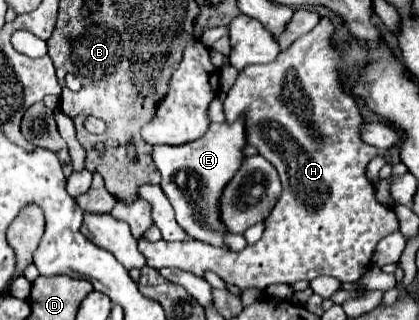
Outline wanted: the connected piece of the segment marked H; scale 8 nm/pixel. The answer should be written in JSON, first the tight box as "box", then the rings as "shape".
{"box":[138,18,398,290],"shape":[[[322,18],[322,20],[318,22],[318,26],[314,26],[314,30],[310,30],[308,34],[304,34],[302,38],[298,38],[298,42],[294,42],[288,50],[282,50],[274,62],[262,64],[262,66],[246,66],[246,70],[240,70],[240,72],[238,72],[238,78],[236,78],[236,82],[234,82],[234,86],[232,86],[232,88],[228,90],[228,94],[226,94],[226,100],[224,100],[224,114],[226,114],[226,120],[228,120],[228,122],[234,122],[240,114],[244,114],[244,118],[246,118],[248,144],[252,144],[254,148],[258,148],[258,152],[260,152],[266,160],[270,160],[270,162],[274,164],[274,168],[278,170],[280,180],[282,180],[282,188],[284,188],[284,190],[282,190],[282,196],[280,196],[280,200],[276,202],[272,214],[266,218],[266,230],[264,230],[262,238],[260,238],[256,244],[246,246],[242,252],[230,252],[230,250],[224,252],[222,248],[216,248],[216,246],[210,246],[210,244],[204,244],[204,242],[198,242],[198,240],[184,240],[184,242],[166,242],[166,240],[160,240],[160,242],[150,242],[150,240],[146,240],[144,236],[140,236],[140,238],[138,238],[138,250],[146,256],[148,266],[154,266],[154,268],[180,268],[180,270],[192,272],[192,274],[196,274],[196,276],[202,276],[204,270],[212,270],[212,272],[216,272],[224,282],[234,284],[234,286],[238,286],[240,290],[250,288],[250,286],[252,286],[252,288],[264,290],[264,288],[268,288],[270,284],[278,284],[278,282],[294,284],[294,282],[298,282],[298,280],[314,280],[316,276],[322,276],[322,274],[334,276],[334,278],[338,278],[340,282],[356,282],[356,280],[360,280],[360,278],[366,274],[366,270],[368,270],[368,266],[370,266],[370,262],[372,262],[372,254],[374,254],[376,244],[378,244],[384,236],[388,236],[390,232],[396,232],[396,230],[398,230],[398,218],[396,218],[396,214],[394,214],[392,208],[382,206],[382,204],[374,198],[372,184],[370,184],[370,180],[366,178],[366,164],[378,154],[378,150],[376,150],[374,146],[362,142],[362,138],[360,138],[360,130],[362,130],[362,126],[364,126],[364,118],[362,118],[362,114],[360,114],[360,110],[358,110],[358,104],[356,104],[354,96],[348,94],[348,92],[344,90],[344,86],[342,86],[340,72],[338,72],[338,68],[340,68],[340,64],[342,64],[342,54],[340,54],[340,50],[332,44],[334,32],[336,32],[334,20],[332,20],[332,18]]]}

